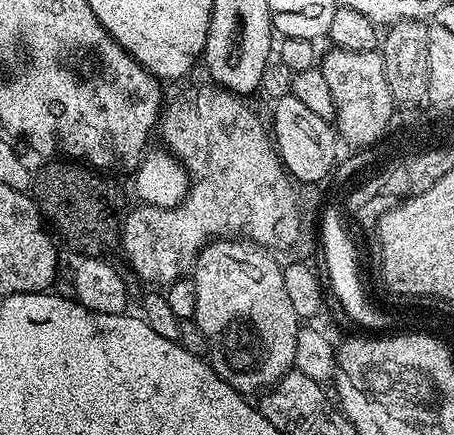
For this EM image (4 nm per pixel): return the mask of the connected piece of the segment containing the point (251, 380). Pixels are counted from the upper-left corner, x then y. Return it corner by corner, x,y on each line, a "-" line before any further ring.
241,239
211,240
200,249
192,266
196,287
196,311
192,319
204,331
208,363
224,383
243,395
261,394
295,368
300,318
288,299
282,272
283,266
266,249

